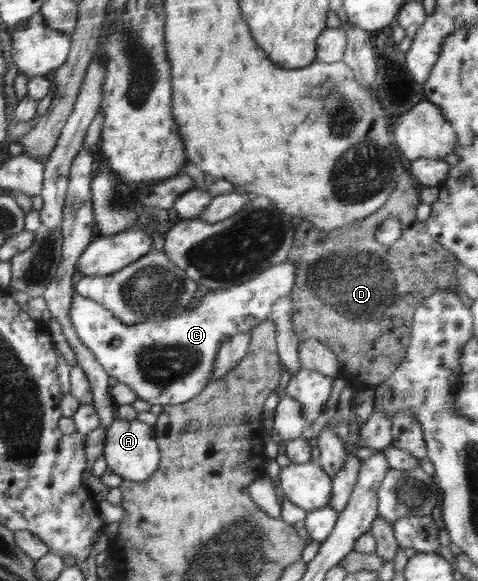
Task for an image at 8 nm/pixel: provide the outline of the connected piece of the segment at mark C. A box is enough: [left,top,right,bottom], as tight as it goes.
[70,260,294,405]

